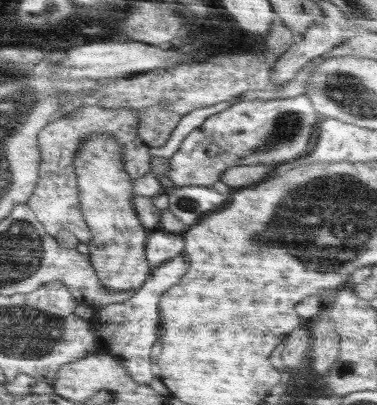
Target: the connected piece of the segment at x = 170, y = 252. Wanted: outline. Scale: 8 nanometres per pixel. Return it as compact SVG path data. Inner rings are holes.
M160 229L147 234L145 254L151 271L184 252L184 235Z

